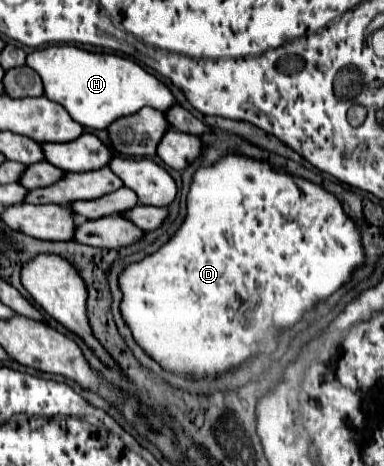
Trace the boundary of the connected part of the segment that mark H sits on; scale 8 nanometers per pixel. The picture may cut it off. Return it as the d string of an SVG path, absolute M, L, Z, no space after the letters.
M50 46L28 54L26 64L40 74L44 96L62 104L78 124L90 130L104 130L114 120L136 114L144 106L166 112L178 104L164 82L134 60L115 53L88 52L78 46Z

